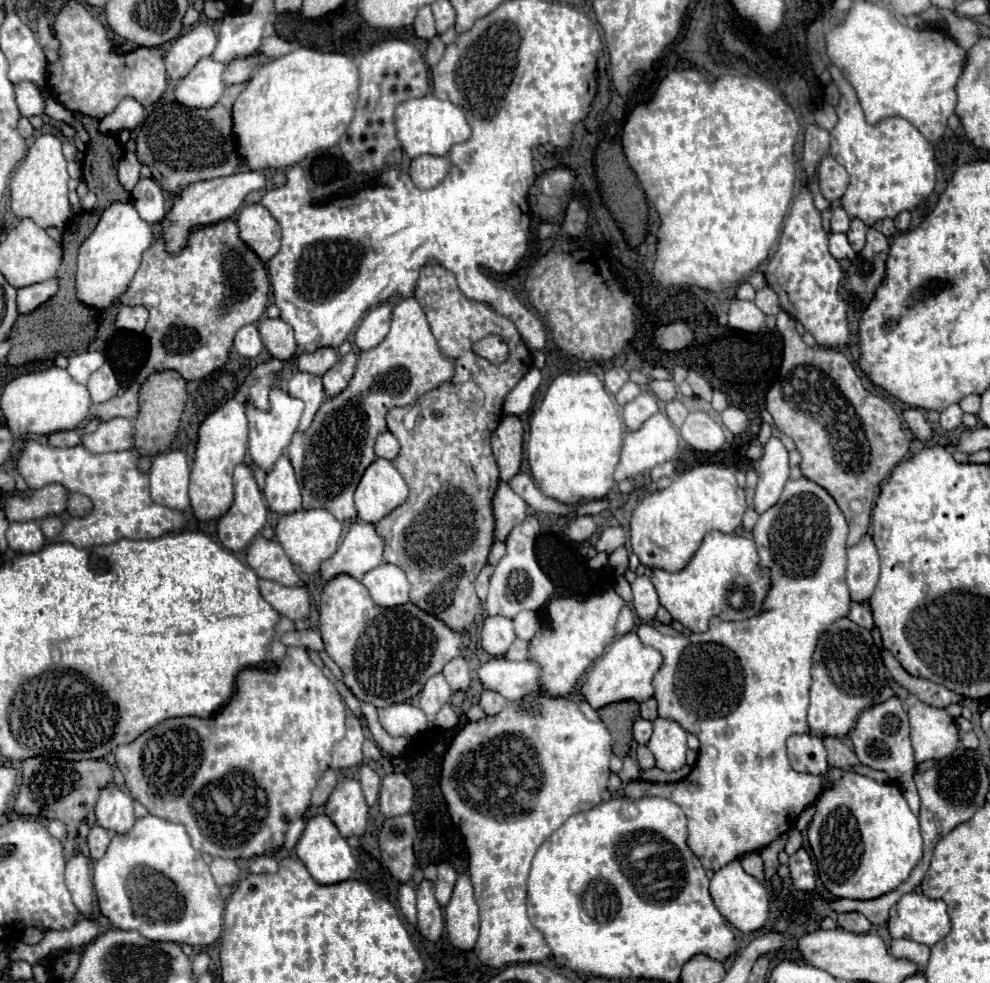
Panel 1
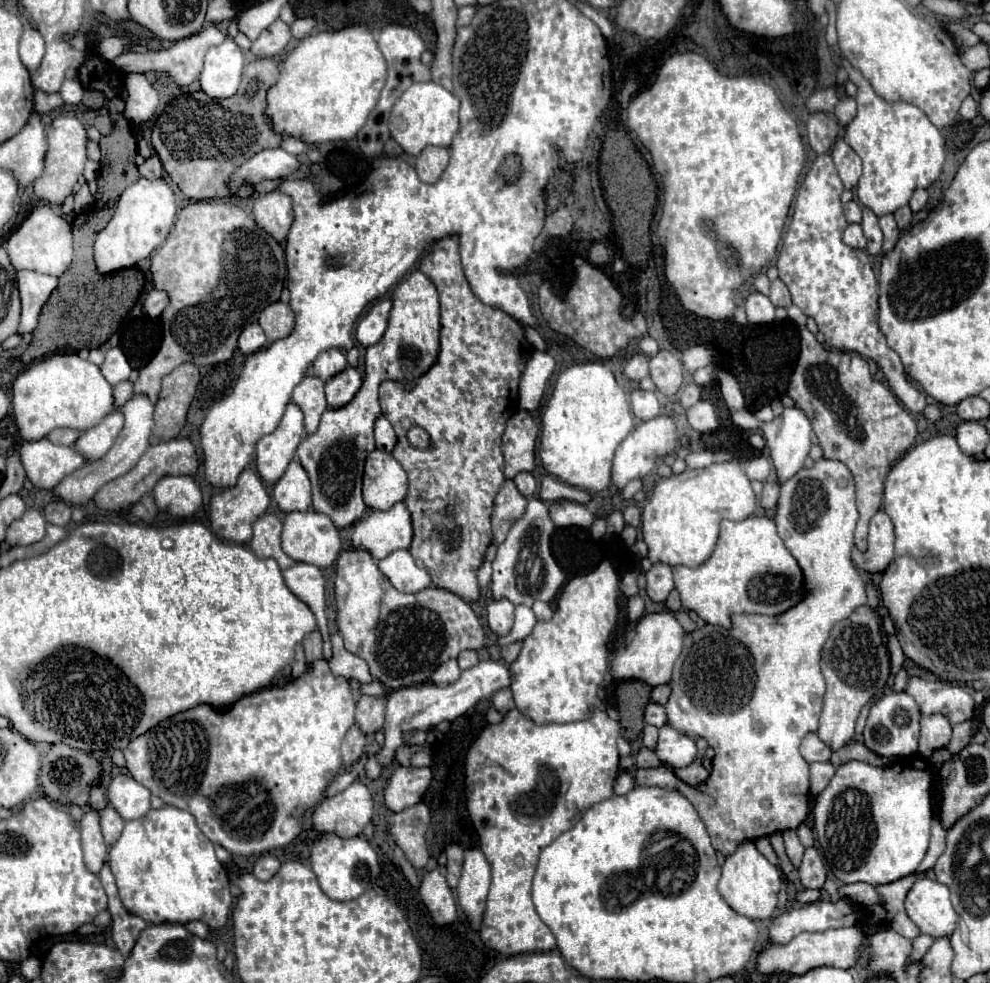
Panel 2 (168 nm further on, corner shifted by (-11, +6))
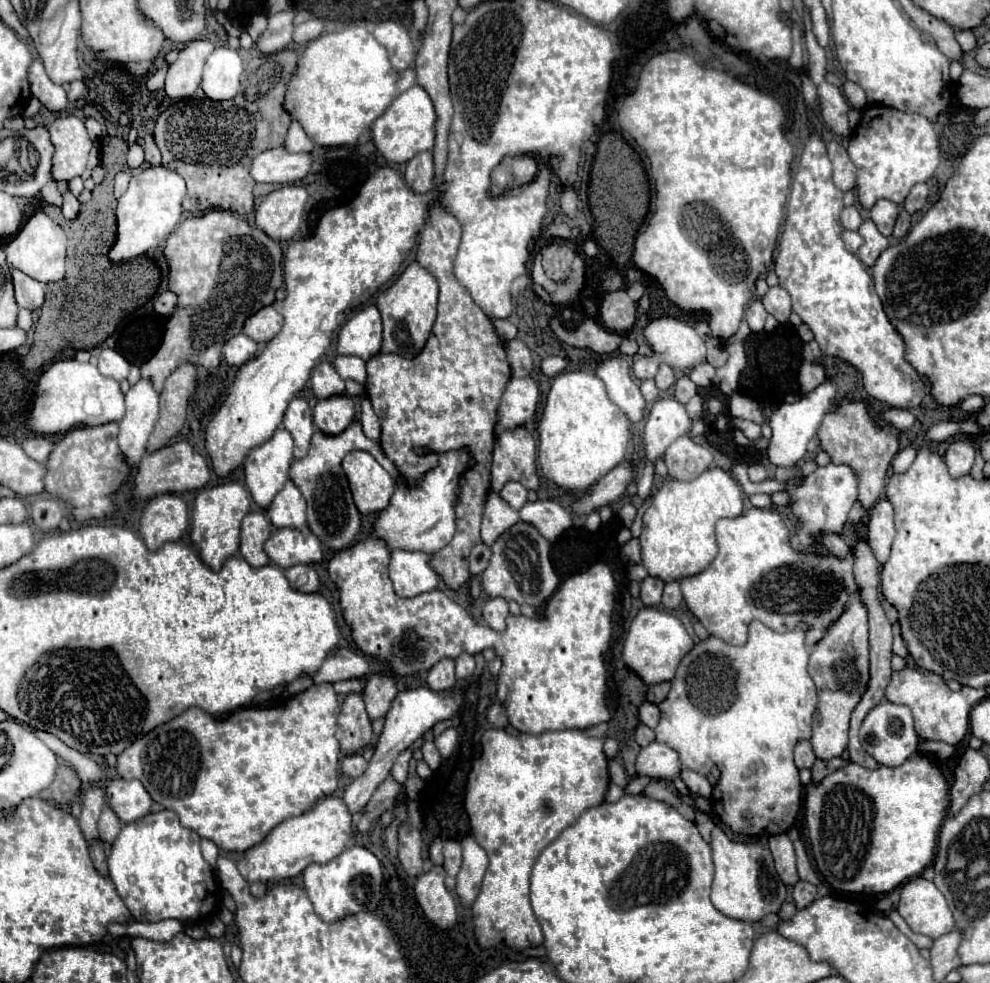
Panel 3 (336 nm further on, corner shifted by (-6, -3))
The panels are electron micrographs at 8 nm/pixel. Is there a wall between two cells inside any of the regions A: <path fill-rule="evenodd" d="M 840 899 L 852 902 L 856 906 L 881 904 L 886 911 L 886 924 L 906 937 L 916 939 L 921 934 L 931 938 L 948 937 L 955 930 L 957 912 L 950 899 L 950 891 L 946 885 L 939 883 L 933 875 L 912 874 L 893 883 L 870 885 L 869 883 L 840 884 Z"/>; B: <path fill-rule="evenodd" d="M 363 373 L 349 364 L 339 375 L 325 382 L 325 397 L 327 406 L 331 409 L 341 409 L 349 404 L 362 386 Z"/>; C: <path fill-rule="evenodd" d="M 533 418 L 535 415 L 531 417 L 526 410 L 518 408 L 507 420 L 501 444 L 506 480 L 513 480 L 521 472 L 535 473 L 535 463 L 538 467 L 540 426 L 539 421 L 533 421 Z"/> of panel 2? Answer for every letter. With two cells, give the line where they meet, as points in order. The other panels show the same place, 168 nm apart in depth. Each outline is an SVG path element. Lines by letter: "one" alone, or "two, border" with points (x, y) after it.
A: two, border (925, 875), (920, 876), (911, 885), (903, 901), (906, 914), (922, 933)
B: one
C: one

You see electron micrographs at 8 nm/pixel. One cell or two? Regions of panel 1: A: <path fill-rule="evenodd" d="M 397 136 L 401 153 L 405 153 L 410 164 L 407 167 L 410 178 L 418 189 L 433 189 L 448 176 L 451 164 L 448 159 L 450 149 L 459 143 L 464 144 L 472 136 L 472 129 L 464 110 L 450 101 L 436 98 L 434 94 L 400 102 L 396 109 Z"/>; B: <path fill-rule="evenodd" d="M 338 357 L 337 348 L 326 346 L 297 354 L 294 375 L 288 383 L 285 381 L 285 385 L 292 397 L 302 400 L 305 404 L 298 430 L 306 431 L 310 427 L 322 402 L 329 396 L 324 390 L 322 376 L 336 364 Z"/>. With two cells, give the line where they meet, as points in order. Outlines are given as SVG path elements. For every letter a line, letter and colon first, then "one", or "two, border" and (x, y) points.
A: two, border (446, 156), (426, 153), (415, 156), (408, 161)
B: two, border (294, 369), (304, 370), (321, 376)

